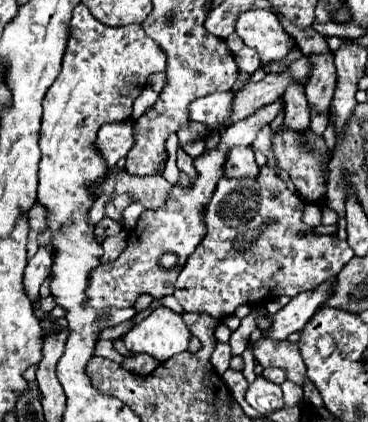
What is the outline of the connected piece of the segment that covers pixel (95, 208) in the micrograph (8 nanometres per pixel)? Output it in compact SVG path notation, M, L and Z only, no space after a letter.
M103 195L97 198L88 214L90 223L96 225L100 220L103 219L105 216L105 204L107 204L107 202L110 202L112 199L113 198L111 198L111 196Z

